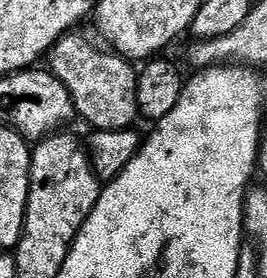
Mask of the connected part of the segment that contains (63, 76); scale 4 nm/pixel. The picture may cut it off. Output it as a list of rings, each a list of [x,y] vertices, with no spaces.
[[[64,35],[49,50],[49,72],[69,91],[75,112],[89,124],[101,129],[130,129],[139,117],[139,105],[135,101],[137,69],[132,62],[114,52],[102,53],[83,37]]]

